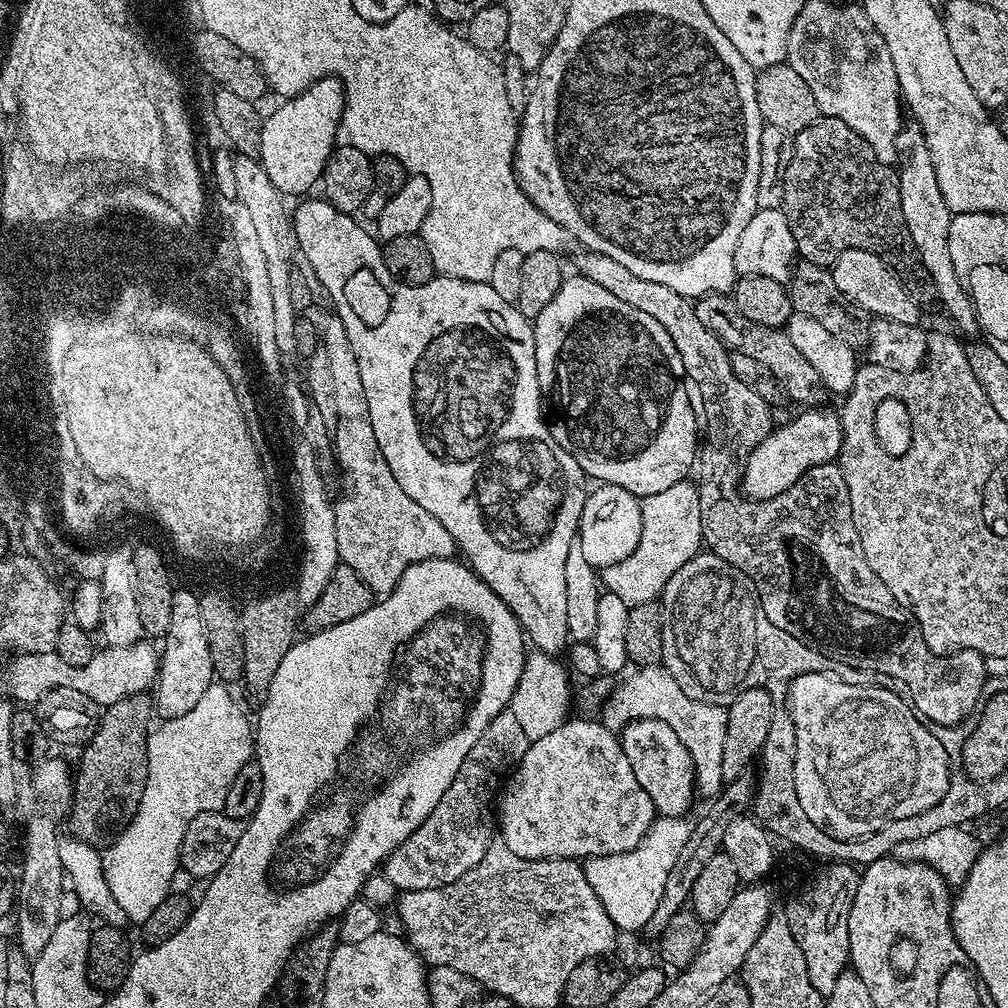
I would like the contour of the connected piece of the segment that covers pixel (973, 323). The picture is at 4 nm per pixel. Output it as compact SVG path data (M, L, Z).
M901 127L898 145L902 153L902 163L898 168L902 218L906 218L906 230L910 230L910 238L914 238L914 246L918 250L922 266L926 266L930 278L934 278L934 290L939 307L942 306L948 311L949 318L956 323L957 333L965 337L977 335L980 332L980 323L976 317L976 307L972 304L972 297L969 296L967 288L958 278L958 270L954 270L954 261L950 258L950 222L954 214L946 206L942 190L938 190L938 174L934 174L930 150L926 146L924 135L919 127L911 127Z

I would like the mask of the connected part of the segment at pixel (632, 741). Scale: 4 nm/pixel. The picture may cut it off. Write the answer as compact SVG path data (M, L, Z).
M631 720L619 733L619 738L626 758L630 758L634 778L638 778L642 790L650 794L650 802L654 802L657 813L661 817L683 817L692 804L692 788L697 787L697 782L696 768L678 734L674 734L666 722Z

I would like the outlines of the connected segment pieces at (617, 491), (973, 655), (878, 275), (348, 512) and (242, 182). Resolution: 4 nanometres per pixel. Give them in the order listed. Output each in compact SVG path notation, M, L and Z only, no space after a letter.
M600 484L585 495L578 543L590 566L603 570L630 558L634 546L638 546L638 538L642 538L642 510L640 500L630 494L630 490L622 490L622 486L613 484Z
M584 250L576 258L575 271L579 275L590 278L590 282L598 282L598 286L610 290L614 298L626 302L626 306L634 306L634 310L642 310L642 314L650 314L650 318L655 318L662 325L662 330L670 334L670 342L674 342L674 350L678 350L678 358L682 358L685 377L692 380L702 394L702 443L698 448L698 463L694 472L700 475L696 489L703 547L718 558L730 562L730 566L748 577L768 622L776 626L778 631L792 634L811 648L832 653L838 657L836 664L845 669L861 668L864 672L877 672L880 676L889 676L905 684L911 703L925 721L933 725L953 726L972 707L973 700L982 694L986 679L984 657L974 650L962 650L950 656L935 656L928 649L920 627L880 583L878 574L874 574L874 570L870 570L870 562L866 562L866 554L862 554L862 542L858 542L858 530L854 530L854 518L850 510L850 490L846 490L846 478L839 463L823 464L806 470L806 474L802 474L802 478L798 478L790 490L774 498L749 500L741 491L744 462L754 446L758 446L758 442L762 442L762 438L772 432L774 421L770 404L754 394L745 383L738 382L731 366L729 349L711 330L702 326L696 305L689 297L678 294L678 290L670 290L670 286L638 278L638 274L626 270L626 266L614 262L614 258L606 258L606 254Z
M842 250L838 258L830 266L832 284L838 286L840 293L850 302L854 302L873 317L889 320L890 322L906 322L919 325L921 305L906 290L906 286L896 275L896 270L891 268L878 254L870 254L870 250Z
M328 314L324 324L322 320L322 347L326 350L327 365L331 369L331 383L334 385L336 437L332 444L336 447L336 460L344 471L344 493L340 501L335 501L334 530L338 534L338 554L340 563L350 566L362 582L377 597L389 596L394 586L402 578L402 574L412 564L423 560L450 560L457 555L456 539L434 518L434 514L426 514L398 482L394 482L394 474L390 474L390 466L386 466L386 458L382 458L382 450L378 450L378 438L374 438L374 426L370 426L370 410L366 406L366 390L362 390L362 374L358 374L358 358L354 358L354 346L350 346L350 338L346 338L346 326L334 314Z
M237 155L233 159L234 186L236 197L245 206L245 217L255 227L258 234L258 243L262 254L266 258L266 275L270 278L270 298L274 304L274 338L277 349L281 353L295 353L294 346L294 322L297 313L294 306L290 306L290 274L294 271L293 265L288 265L292 260L292 248L294 252L294 240L290 208L287 208L285 197L270 182L266 170L261 166L259 159Z

